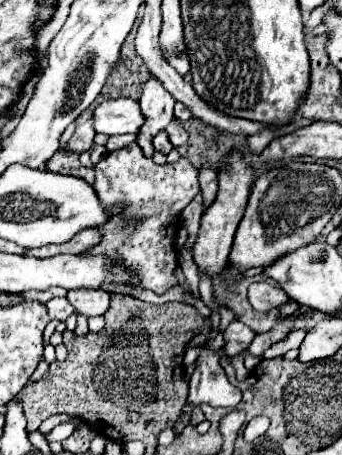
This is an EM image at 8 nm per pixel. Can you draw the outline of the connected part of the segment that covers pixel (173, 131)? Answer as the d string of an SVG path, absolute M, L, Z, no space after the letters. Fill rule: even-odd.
M173 121L173 123L169 123L165 131L167 131L169 141L173 143L173 147L181 147L181 145L185 145L185 143L187 143L187 139L189 139L189 133L187 133L181 125L177 125L175 121Z

